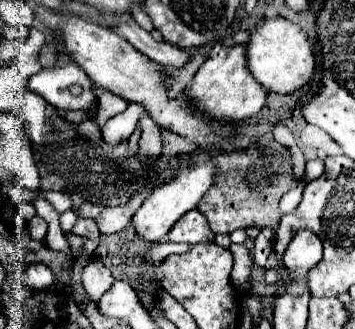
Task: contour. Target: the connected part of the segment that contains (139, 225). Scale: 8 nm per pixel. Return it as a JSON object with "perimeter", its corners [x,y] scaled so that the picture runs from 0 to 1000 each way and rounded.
{"perimeter":[[[572,492],[572,498],[538,498],[521,505],[499,541],[442,565],[397,620],[397,632],[375,650],[369,681],[375,699],[414,736],[454,736],[470,705],[487,693],[487,681],[532,638],[555,632],[566,596],[577,590],[577,578],[594,565],[600,553],[600,529],[606,529],[606,492]]]}

